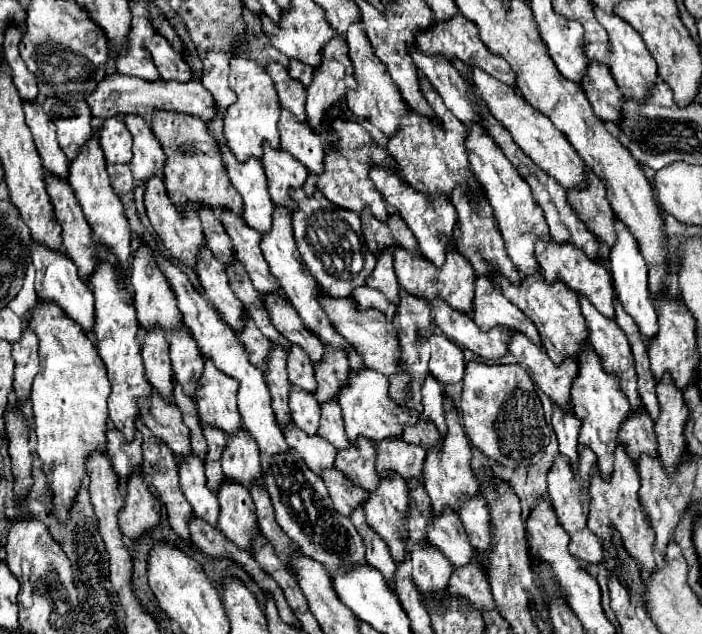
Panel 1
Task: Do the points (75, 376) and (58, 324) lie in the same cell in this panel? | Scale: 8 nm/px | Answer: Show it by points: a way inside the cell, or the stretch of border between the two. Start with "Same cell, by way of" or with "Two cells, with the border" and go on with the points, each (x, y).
Same cell, by way of (70, 369), (49, 334)

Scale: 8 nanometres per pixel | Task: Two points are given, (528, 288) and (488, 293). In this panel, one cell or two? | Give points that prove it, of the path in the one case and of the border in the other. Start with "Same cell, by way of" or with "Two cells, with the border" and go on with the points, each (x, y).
Two cells, with the border (493, 279), (495, 285), (500, 287), (506, 298), (509, 298), (512, 304), (518, 306), (534, 322), (534, 326), (538, 329), (540, 340), (542, 341)

